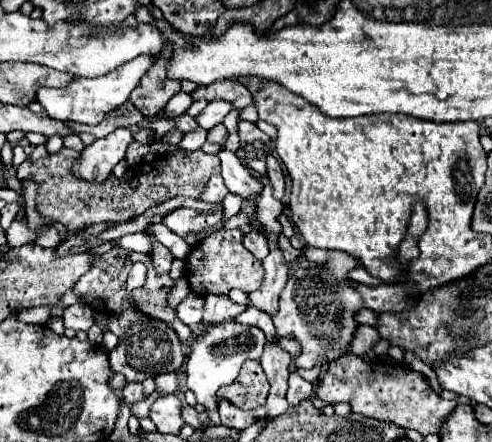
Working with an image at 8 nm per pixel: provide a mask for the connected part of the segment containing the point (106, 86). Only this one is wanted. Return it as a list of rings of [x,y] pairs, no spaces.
[[[143,54],[143,56],[137,56],[137,58],[117,66],[109,74],[103,74],[97,78],[77,78],[67,88],[39,88],[37,98],[43,104],[49,118],[55,118],[61,122],[73,120],[73,122],[83,122],[83,124],[99,124],[105,114],[109,114],[111,110],[115,110],[127,102],[129,94],[135,90],[135,86],[143,78],[143,74],[155,64],[155,60],[157,58]]]

